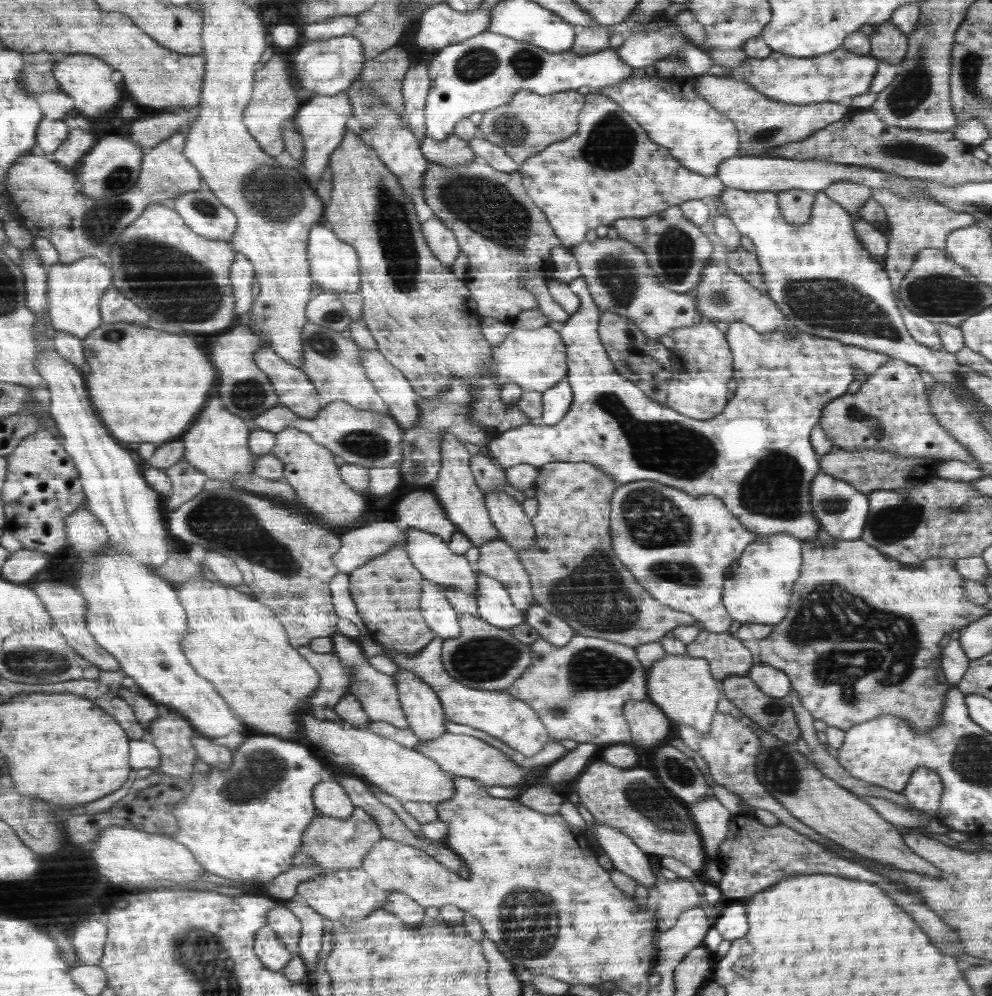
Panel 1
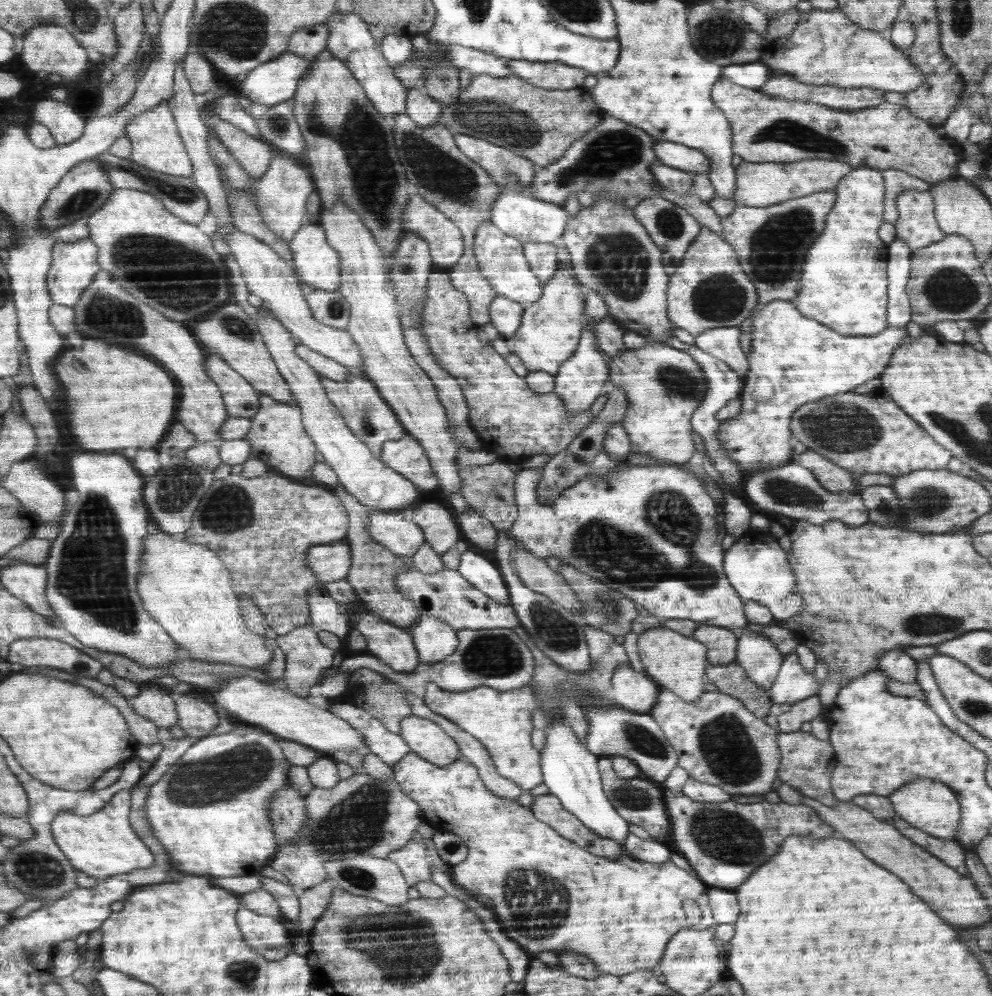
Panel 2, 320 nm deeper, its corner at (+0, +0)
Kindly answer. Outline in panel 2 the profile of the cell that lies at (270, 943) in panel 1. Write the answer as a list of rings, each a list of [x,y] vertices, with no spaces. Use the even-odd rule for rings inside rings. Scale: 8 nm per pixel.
[[[242,904],[238,910],[237,921],[247,946],[253,951],[262,953],[286,947],[288,944],[288,932],[278,917],[258,914]]]

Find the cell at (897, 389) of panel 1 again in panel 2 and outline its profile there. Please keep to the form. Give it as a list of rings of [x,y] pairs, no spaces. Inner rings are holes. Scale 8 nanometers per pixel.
[[[882,386],[865,394],[840,393],[799,406],[792,416],[792,436],[832,463],[854,474],[895,478],[922,469],[944,469],[954,456],[940,446]]]

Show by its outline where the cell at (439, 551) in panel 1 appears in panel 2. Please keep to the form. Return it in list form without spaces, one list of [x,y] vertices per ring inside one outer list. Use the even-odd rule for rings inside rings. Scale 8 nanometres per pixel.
[[[373,509],[368,515],[367,531],[378,544],[404,557],[411,557],[426,542],[422,527],[404,519],[401,511]]]

